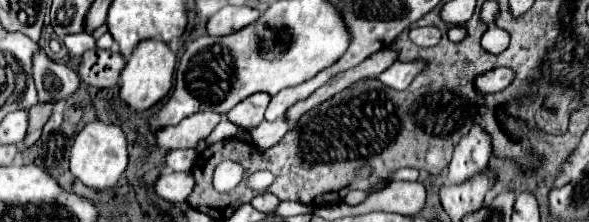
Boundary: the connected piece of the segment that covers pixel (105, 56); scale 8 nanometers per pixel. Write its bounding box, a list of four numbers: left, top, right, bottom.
[78,50,126,88]

